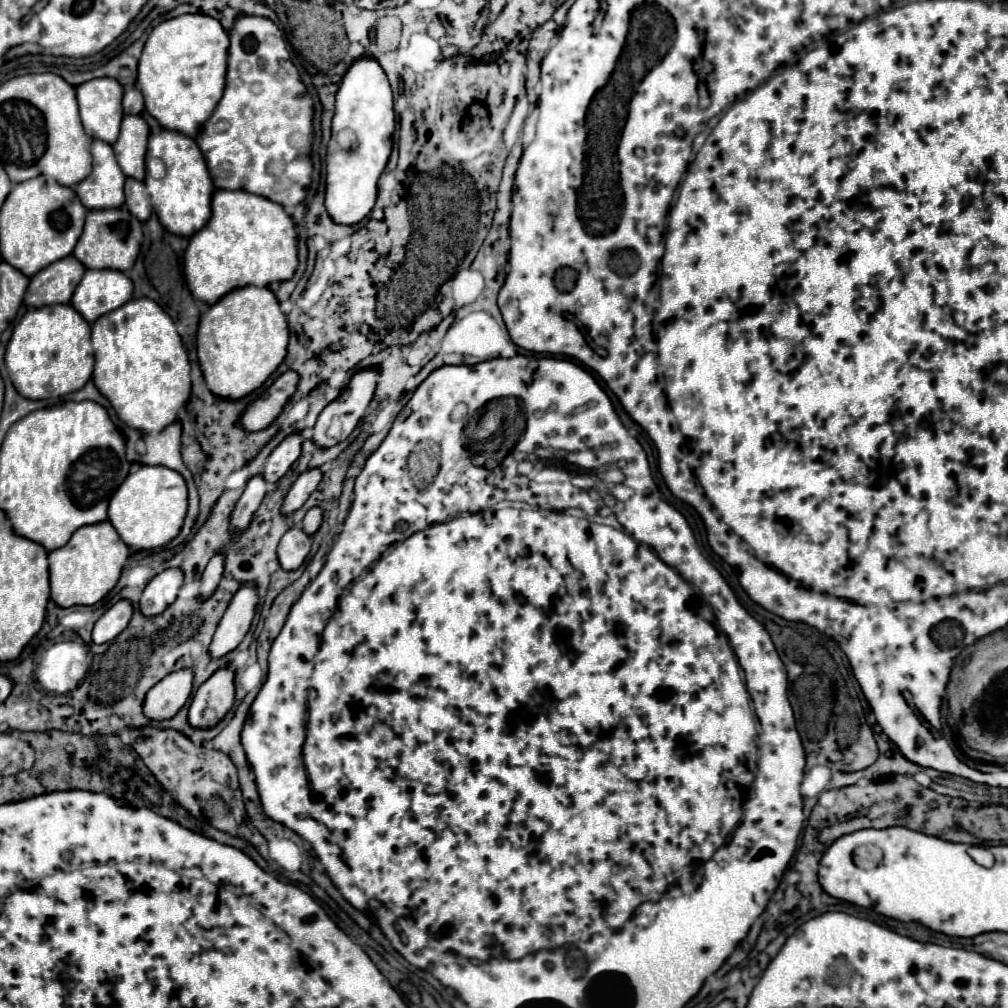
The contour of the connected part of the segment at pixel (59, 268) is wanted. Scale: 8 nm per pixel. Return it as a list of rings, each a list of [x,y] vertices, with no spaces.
[[[65,256],[43,270],[39,270],[25,292],[25,304],[29,308],[39,308],[45,304],[69,304],[73,288],[81,282],[85,266],[75,256]]]

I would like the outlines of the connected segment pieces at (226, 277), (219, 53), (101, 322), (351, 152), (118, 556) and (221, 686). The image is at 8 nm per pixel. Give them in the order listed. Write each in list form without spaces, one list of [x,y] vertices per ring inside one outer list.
[[[215,190],[209,222],[189,238],[185,250],[185,280],[191,294],[207,304],[215,304],[225,292],[241,286],[269,286],[271,282],[291,280],[297,268],[297,232],[291,216],[277,202],[245,190]]]
[[[181,14],[171,20],[163,20],[149,34],[143,54],[141,54],[137,69],[136,88],[143,94],[147,112],[157,118],[163,128],[173,128],[177,132],[185,132],[187,136],[197,136],[201,124],[211,116],[217,102],[223,96],[225,72],[227,72],[227,48],[229,34],[207,14]]]
[[[149,298],[129,300],[121,308],[115,308],[113,312],[101,316],[97,322],[93,322],[91,342],[95,350],[93,382],[127,426],[143,432],[159,432],[161,428],[165,428],[165,424],[177,420],[179,410],[185,406],[189,398],[189,360],[173,320],[163,312],[163,308],[157,302]]]
[[[361,56],[349,66],[339,86],[333,132],[327,148],[325,206],[335,222],[357,224],[375,206],[377,180],[391,154],[393,130],[395,114],[389,80],[373,56]]]
[[[109,520],[81,526],[63,548],[49,552],[51,600],[63,608],[75,604],[91,606],[99,602],[117,584],[127,558],[129,548],[117,536],[117,530],[113,528],[113,524],[109,524]]]
[[[227,664],[199,686],[189,706],[189,724],[211,728],[229,712],[235,700],[235,672],[237,668]]]

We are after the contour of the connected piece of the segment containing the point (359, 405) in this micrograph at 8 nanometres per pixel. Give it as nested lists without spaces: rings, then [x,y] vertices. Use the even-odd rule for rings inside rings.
[[[369,366],[369,368],[363,368],[359,372],[353,374],[353,378],[349,380],[347,388],[339,394],[339,398],[335,398],[317,418],[317,424],[313,426],[313,442],[321,448],[329,448],[341,440],[345,440],[353,428],[357,426],[357,422],[361,420],[361,416],[365,414],[373,394],[375,394],[375,388],[377,388],[377,382],[379,382],[379,366]]]

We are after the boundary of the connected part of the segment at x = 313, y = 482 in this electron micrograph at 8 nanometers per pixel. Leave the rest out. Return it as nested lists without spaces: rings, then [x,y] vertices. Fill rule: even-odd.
[[[311,468],[307,472],[303,472],[295,480],[295,484],[291,486],[291,490],[289,490],[289,494],[287,494],[285,502],[283,502],[281,512],[289,514],[289,512],[295,512],[297,508],[301,508],[305,504],[305,500],[309,498],[309,494],[317,490],[317,484],[321,482],[321,478],[323,478],[321,468]]]

